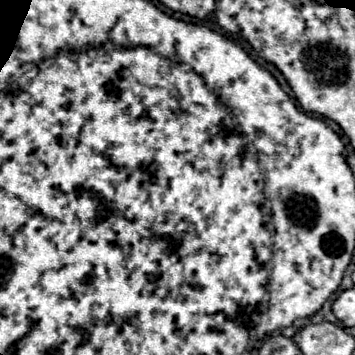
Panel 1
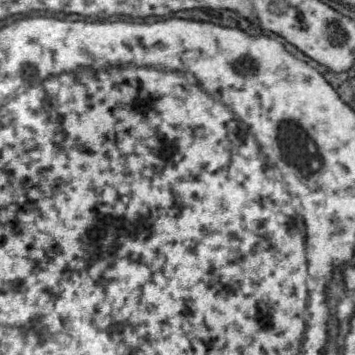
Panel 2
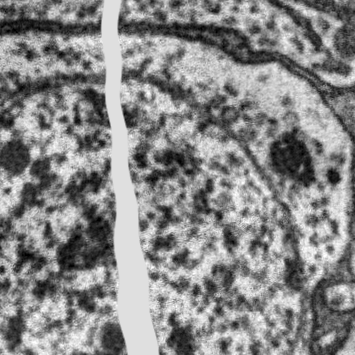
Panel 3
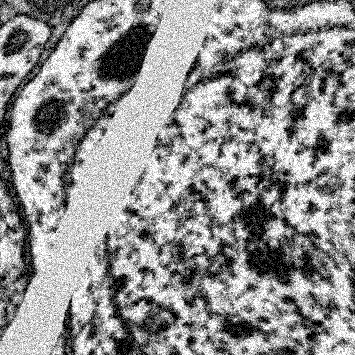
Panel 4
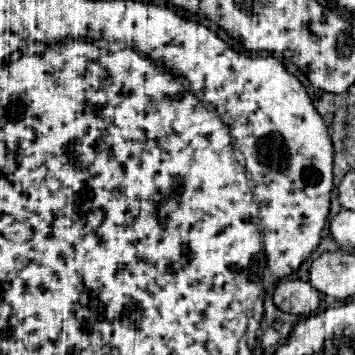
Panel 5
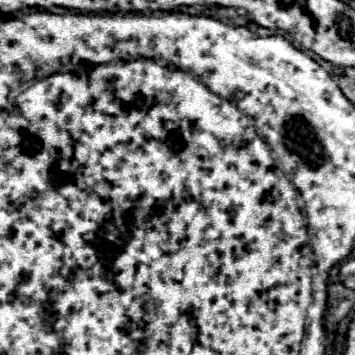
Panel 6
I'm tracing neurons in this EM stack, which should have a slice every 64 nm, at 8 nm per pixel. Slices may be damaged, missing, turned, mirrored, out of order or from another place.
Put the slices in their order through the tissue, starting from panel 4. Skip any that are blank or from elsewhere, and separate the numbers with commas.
4, 2, 6, 3, 5, 1

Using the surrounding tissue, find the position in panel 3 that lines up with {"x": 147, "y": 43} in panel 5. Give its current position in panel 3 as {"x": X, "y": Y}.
{"x": 149, "y": 68}

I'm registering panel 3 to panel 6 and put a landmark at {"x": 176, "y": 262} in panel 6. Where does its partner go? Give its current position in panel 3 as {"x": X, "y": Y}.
{"x": 172, "y": 279}

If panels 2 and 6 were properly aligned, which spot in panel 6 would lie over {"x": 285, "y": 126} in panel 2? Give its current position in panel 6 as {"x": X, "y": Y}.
{"x": 292, "y": 121}

